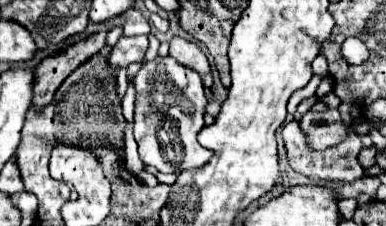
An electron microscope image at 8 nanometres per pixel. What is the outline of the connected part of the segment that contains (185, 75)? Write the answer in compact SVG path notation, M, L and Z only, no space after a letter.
M170 56L146 62L136 78L136 110L134 110L134 138L138 142L140 160L158 172L174 172L204 166L210 160L210 150L202 148L196 140L204 126L204 86L198 74L180 66Z

